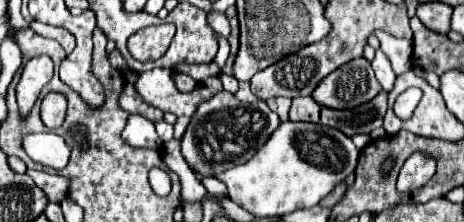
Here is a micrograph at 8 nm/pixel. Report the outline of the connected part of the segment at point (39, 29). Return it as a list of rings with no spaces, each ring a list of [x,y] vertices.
[[[32,22],[32,24],[30,24],[30,28],[32,28],[36,34],[44,36],[44,38],[58,40],[58,42],[60,42],[60,46],[64,46],[66,54],[70,54],[70,52],[74,50],[74,46],[76,46],[76,42],[74,42],[74,34],[66,32],[64,28],[50,26],[50,24],[42,24],[42,22]]]

